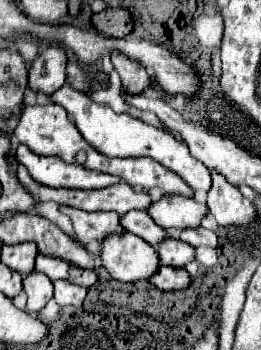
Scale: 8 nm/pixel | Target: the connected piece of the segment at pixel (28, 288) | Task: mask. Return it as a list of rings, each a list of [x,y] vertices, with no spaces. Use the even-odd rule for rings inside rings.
[[[29,273],[23,277],[23,289],[27,293],[27,311],[37,313],[41,311],[47,301],[53,297],[53,283],[41,273]]]

